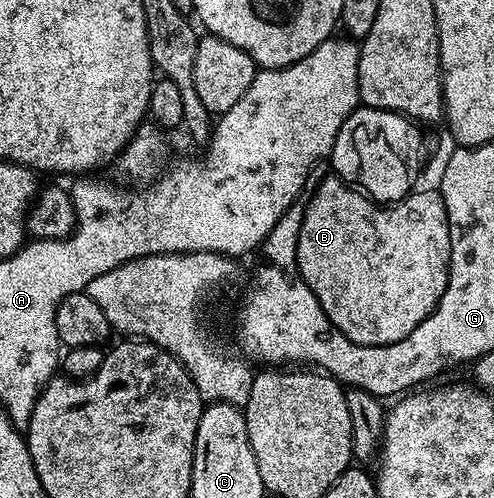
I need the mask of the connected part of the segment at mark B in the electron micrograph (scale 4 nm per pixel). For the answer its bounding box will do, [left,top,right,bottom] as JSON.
[296,177,452,347]

